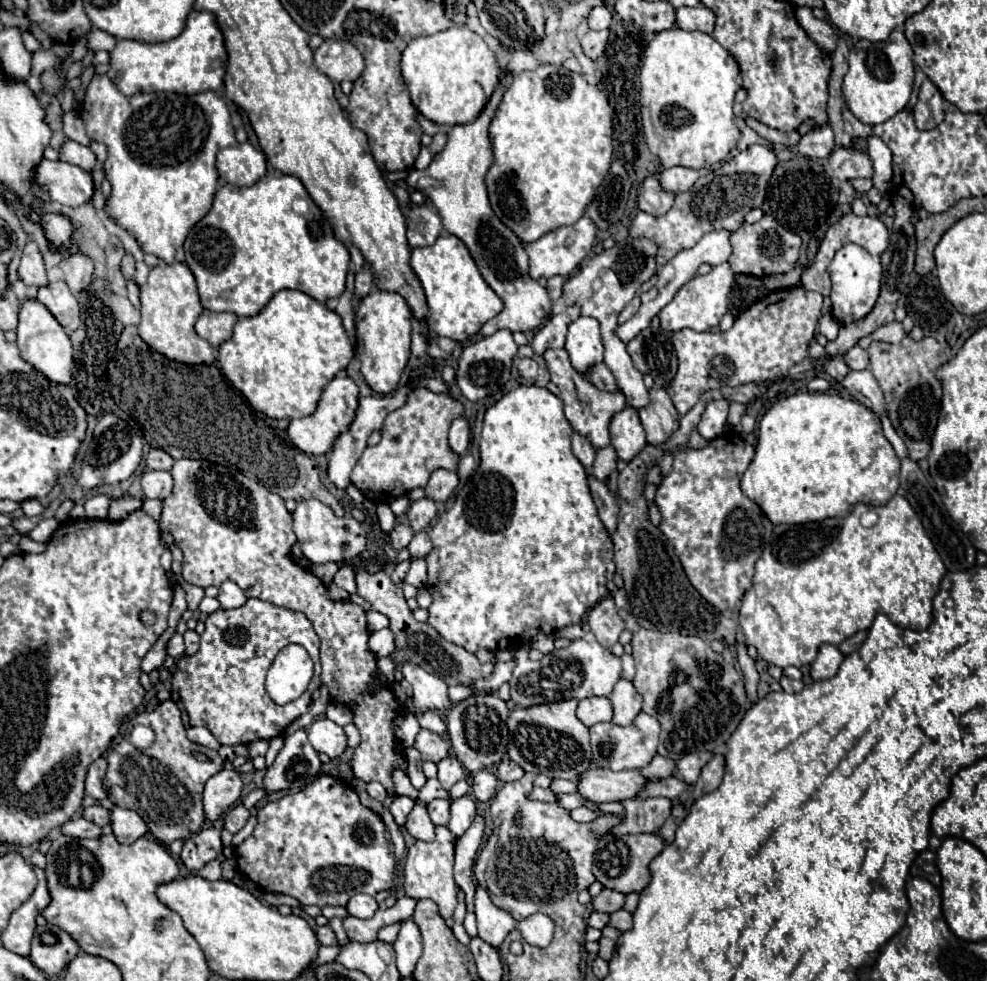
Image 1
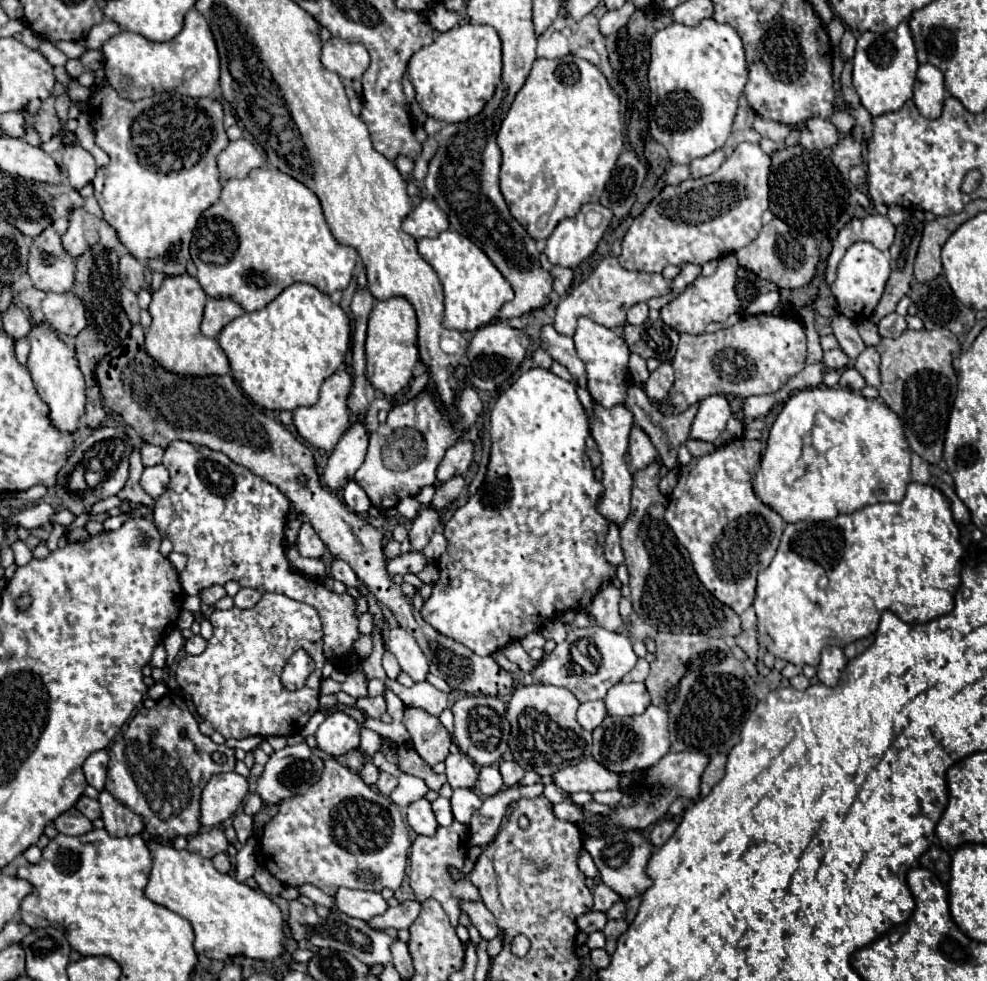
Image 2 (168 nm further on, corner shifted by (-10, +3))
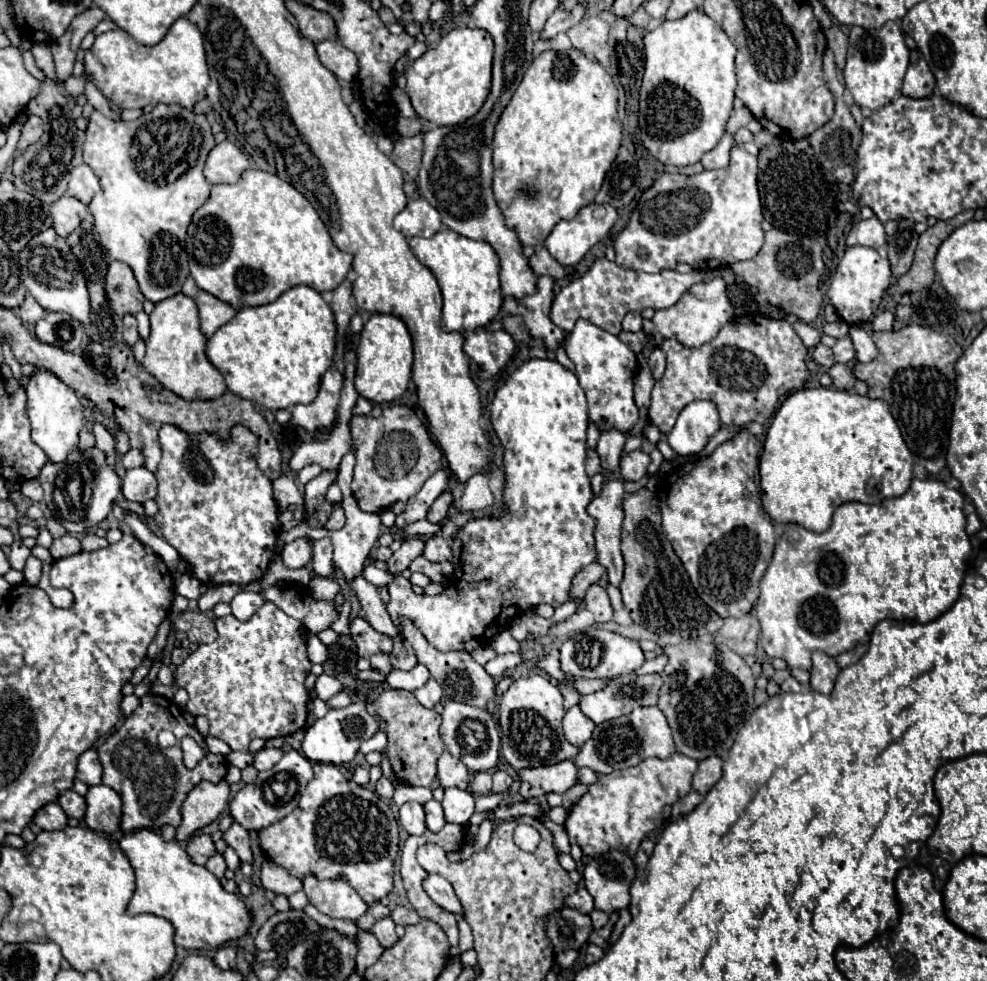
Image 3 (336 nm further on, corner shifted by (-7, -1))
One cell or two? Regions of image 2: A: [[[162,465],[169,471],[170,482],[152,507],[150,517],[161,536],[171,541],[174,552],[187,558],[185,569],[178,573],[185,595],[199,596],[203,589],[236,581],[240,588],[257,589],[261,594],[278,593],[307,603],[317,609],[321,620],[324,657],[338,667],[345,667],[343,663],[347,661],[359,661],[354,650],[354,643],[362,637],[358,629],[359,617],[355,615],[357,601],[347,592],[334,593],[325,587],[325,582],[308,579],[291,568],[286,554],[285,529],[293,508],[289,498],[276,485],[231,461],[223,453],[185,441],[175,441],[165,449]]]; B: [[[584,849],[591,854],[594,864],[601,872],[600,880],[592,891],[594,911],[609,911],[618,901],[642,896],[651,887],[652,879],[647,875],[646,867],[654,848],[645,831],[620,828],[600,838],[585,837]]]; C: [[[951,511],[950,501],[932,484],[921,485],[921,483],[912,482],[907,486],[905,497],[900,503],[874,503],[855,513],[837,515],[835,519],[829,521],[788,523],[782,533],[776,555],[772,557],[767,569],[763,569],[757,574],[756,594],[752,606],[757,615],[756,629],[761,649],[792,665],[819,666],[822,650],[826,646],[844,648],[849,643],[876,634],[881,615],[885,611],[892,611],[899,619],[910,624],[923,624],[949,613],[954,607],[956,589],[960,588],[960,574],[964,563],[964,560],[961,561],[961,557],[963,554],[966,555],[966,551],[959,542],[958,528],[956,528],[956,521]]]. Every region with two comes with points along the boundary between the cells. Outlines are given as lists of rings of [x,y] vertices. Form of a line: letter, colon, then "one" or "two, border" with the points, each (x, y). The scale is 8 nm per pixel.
A: one
B: two, border (599, 881), (610, 886), (624, 899)
C: one

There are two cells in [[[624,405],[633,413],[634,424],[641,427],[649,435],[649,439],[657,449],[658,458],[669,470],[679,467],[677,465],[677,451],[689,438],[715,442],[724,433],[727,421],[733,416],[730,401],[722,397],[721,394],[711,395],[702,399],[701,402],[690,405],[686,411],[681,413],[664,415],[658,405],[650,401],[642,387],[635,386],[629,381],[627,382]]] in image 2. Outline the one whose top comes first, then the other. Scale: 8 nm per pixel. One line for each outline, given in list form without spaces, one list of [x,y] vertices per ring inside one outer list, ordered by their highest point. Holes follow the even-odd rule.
[[[629,381],[627,382],[624,405],[633,413],[634,424],[641,427],[641,429],[649,435],[649,439],[651,439],[657,449],[658,458],[661,459],[662,464],[669,470],[679,467],[677,465],[677,451],[679,451],[681,445],[689,440],[691,425],[693,425],[693,421],[695,421],[699,404],[700,402],[690,405],[686,411],[676,413],[675,415],[664,415],[658,408],[658,405],[650,401],[642,387],[635,386]]]
[[[721,394],[702,399],[695,421],[691,425],[689,438],[715,442],[724,433],[727,421],[732,416],[730,401]]]

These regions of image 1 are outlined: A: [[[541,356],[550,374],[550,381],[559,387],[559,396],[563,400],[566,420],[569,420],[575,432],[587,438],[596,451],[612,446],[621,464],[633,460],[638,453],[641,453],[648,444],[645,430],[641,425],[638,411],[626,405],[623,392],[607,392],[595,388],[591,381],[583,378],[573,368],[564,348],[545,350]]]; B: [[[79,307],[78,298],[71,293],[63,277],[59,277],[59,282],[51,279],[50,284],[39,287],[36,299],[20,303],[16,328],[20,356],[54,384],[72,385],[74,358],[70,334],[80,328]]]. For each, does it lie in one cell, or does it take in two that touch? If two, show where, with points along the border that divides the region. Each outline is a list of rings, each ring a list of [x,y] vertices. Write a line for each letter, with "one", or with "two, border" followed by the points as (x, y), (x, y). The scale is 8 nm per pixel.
A: two, border (626, 405), (609, 421), (609, 439), (612, 445)
B: two, border (36, 298), (53, 317), (69, 335)

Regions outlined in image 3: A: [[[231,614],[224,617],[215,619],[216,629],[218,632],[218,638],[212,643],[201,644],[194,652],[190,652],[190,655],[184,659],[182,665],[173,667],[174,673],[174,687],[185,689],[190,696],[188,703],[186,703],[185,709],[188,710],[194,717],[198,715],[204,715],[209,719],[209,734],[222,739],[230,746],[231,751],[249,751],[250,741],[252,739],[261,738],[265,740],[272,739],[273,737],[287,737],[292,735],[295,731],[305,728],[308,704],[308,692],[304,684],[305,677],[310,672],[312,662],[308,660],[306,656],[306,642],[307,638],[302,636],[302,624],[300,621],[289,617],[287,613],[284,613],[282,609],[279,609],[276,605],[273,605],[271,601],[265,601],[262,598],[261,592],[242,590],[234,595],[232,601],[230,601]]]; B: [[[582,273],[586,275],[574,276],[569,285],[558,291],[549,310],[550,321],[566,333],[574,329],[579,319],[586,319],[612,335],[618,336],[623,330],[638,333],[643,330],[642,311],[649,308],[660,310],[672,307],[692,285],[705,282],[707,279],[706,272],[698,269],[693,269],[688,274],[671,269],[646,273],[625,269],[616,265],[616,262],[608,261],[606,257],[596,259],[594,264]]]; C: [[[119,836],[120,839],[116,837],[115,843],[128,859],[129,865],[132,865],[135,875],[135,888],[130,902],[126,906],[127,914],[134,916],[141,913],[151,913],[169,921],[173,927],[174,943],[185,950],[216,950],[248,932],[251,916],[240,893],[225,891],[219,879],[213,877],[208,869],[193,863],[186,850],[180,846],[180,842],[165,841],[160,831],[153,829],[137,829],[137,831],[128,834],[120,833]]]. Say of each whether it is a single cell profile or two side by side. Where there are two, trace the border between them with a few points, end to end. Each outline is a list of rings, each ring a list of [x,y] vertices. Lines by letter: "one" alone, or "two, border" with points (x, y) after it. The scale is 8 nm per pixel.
A: two, border (267, 602), (248, 620), (239, 620), (231, 614)
B: two, border (640, 313), (628, 312), (621, 321), (623, 329)
C: one

